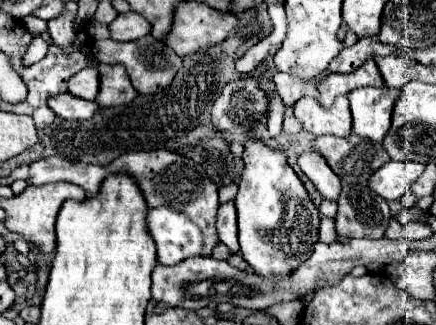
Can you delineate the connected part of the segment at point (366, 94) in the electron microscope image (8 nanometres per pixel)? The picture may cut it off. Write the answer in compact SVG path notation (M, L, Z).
M361 87L349 95L353 113L353 133L373 141L383 141L391 127L391 109L399 97L397 89Z

